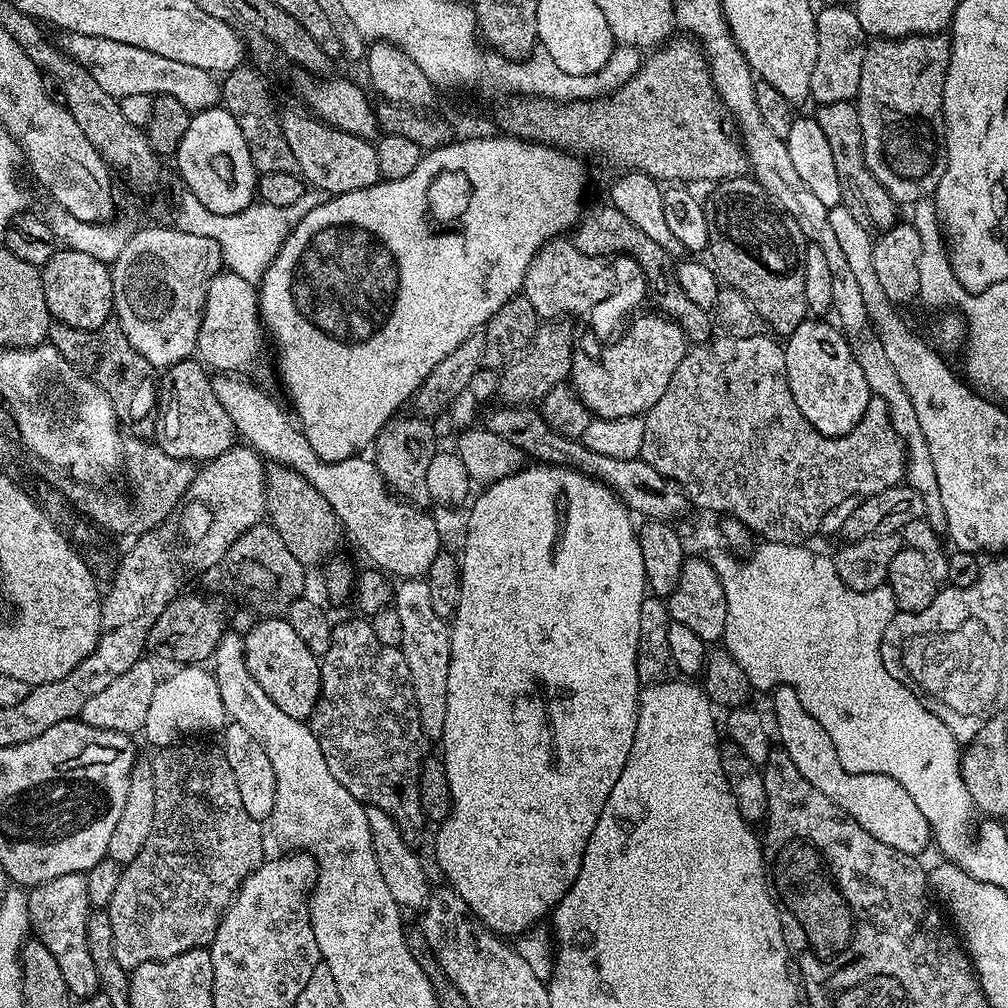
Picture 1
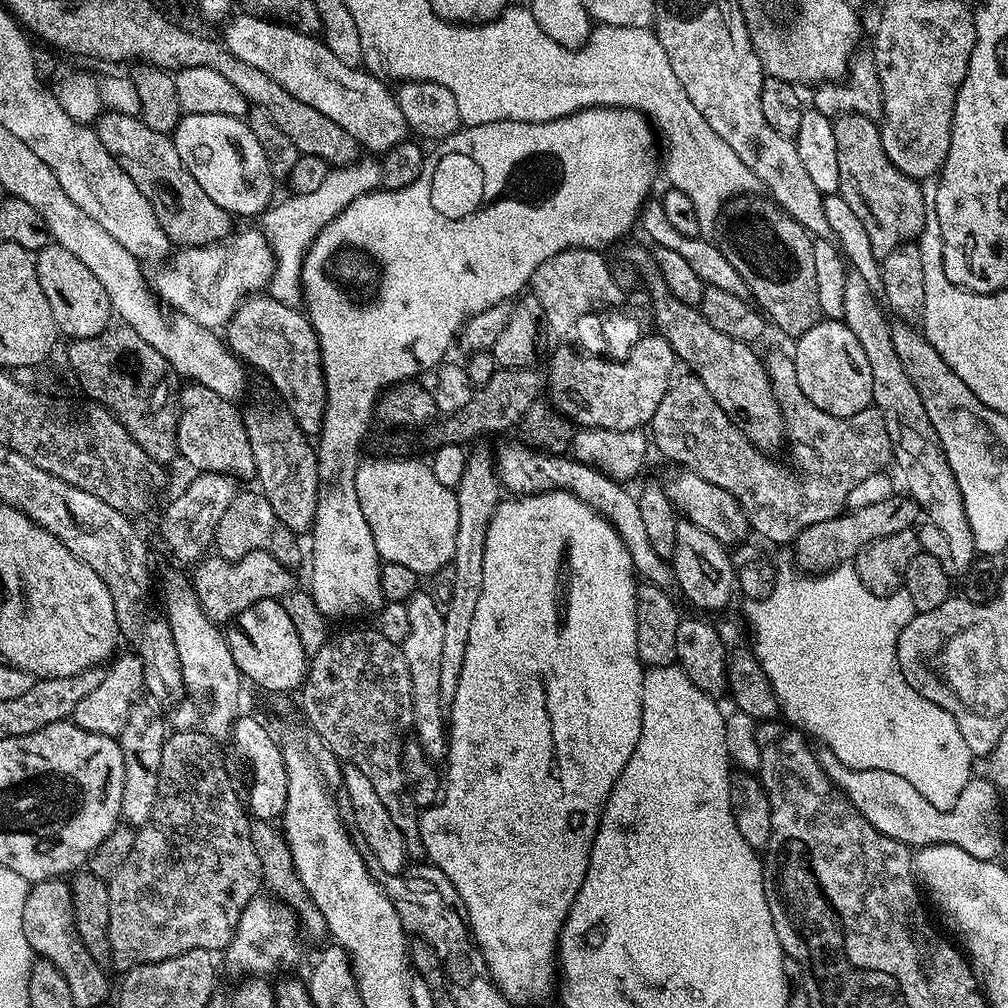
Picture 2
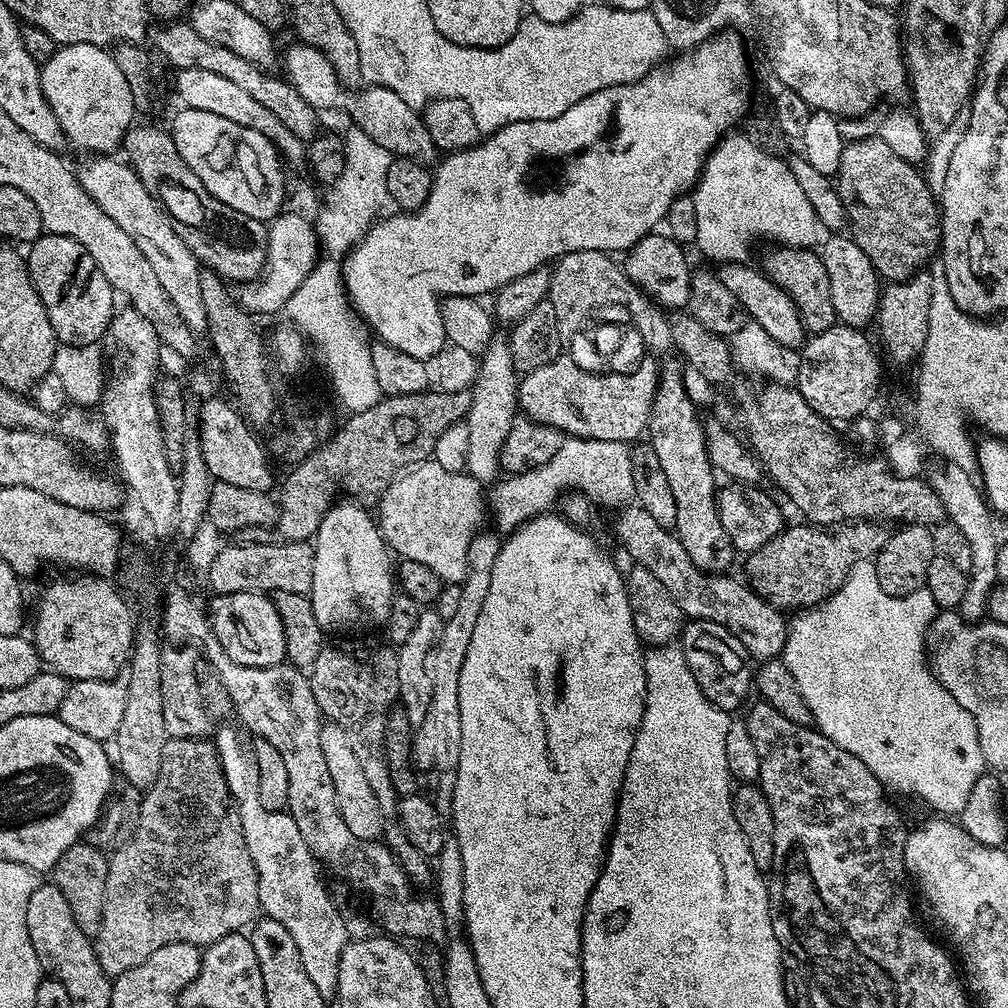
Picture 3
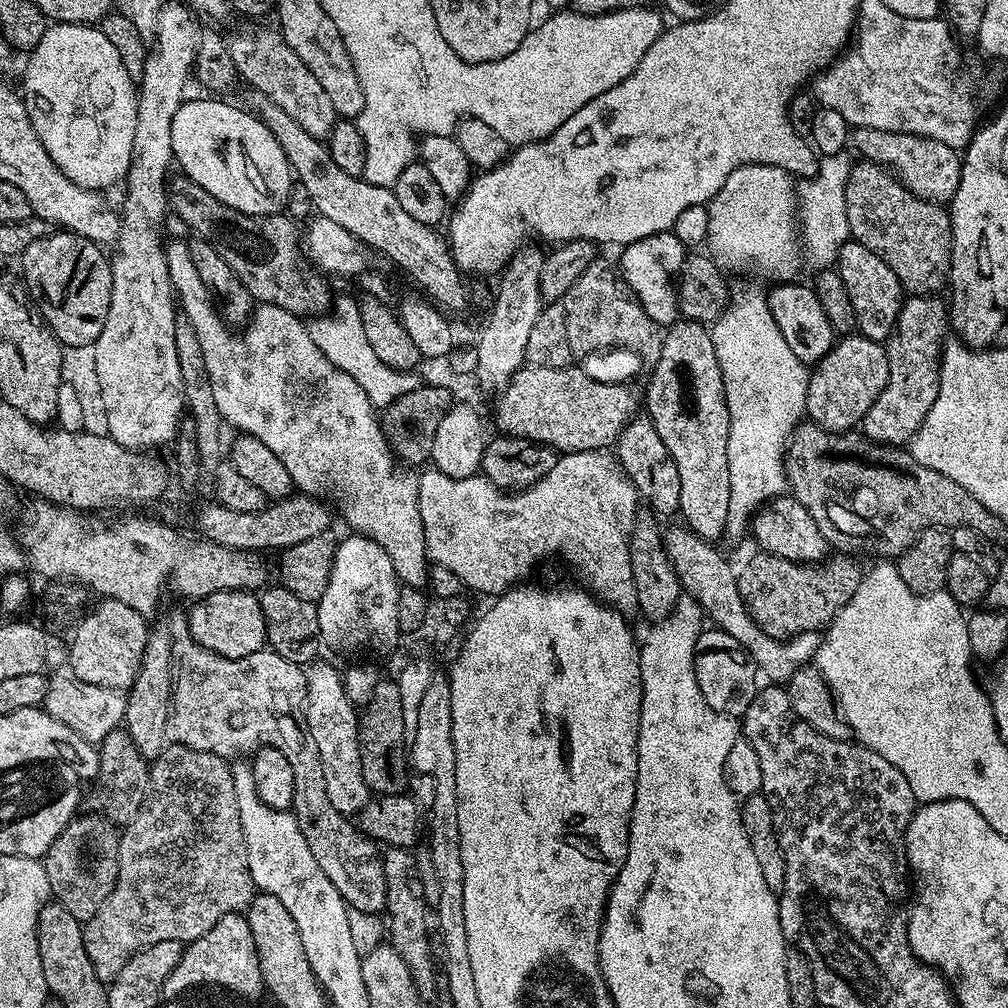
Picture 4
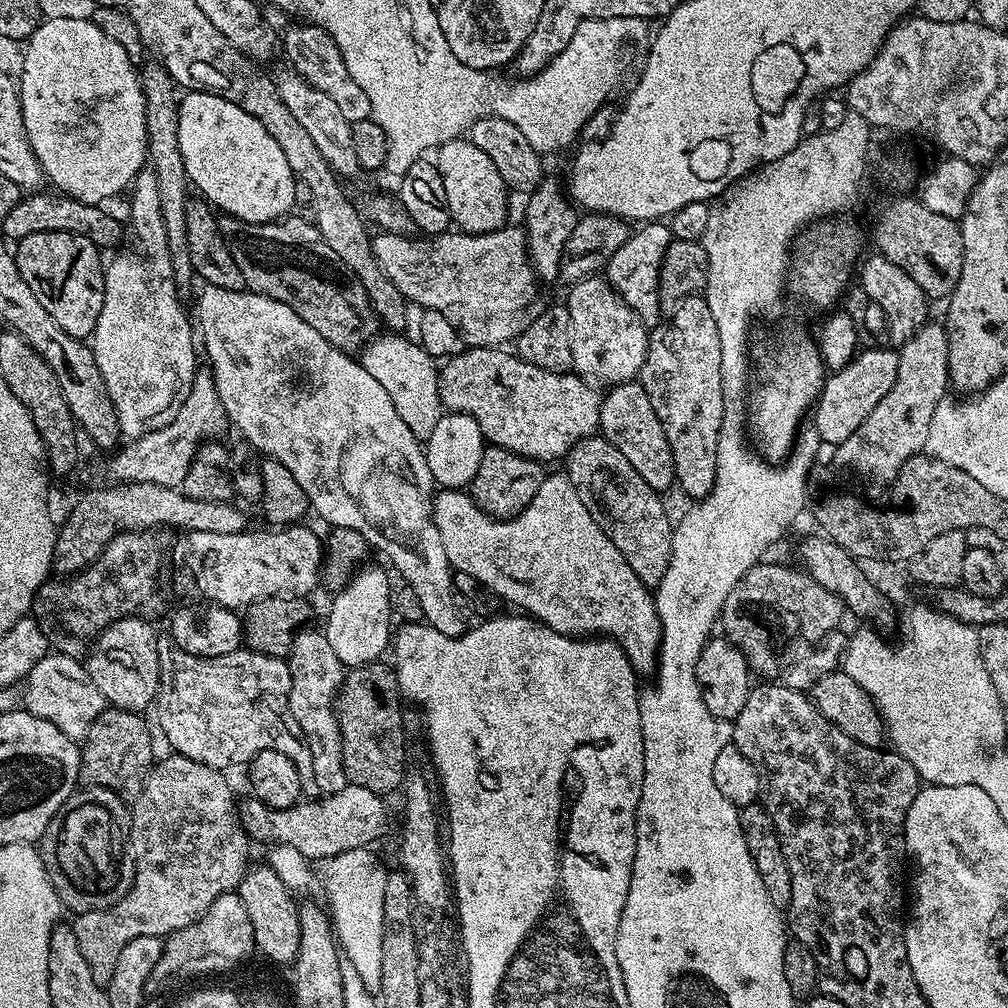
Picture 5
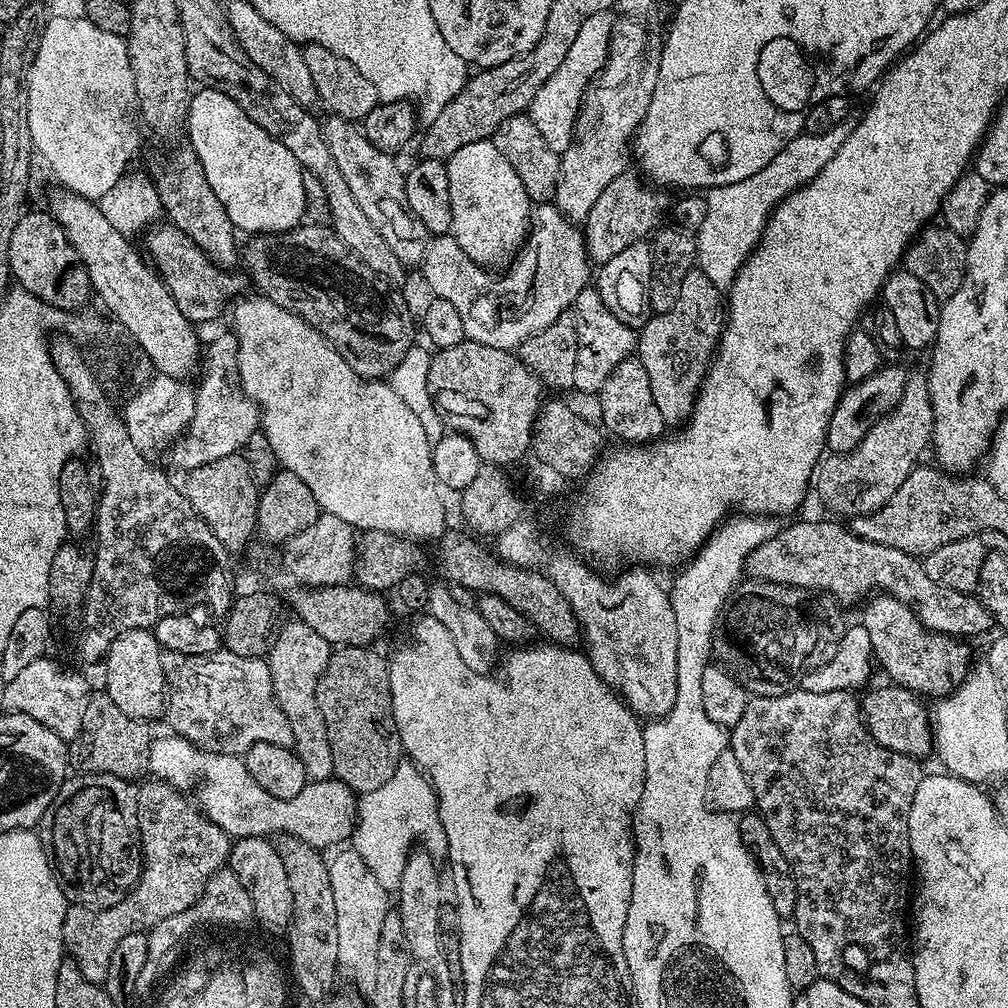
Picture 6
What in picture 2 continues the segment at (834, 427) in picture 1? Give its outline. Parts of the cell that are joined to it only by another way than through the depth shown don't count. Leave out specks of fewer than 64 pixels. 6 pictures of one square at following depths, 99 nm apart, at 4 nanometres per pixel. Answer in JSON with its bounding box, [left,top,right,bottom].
[794,318,872,416]

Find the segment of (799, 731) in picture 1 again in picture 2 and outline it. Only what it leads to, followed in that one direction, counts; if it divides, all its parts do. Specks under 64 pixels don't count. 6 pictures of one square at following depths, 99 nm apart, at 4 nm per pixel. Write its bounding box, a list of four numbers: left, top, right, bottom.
[817,746,1006,860]

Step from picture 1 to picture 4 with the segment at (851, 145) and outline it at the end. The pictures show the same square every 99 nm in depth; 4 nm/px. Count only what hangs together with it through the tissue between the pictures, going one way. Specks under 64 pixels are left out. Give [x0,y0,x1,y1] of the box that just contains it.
[846,159,952,296]

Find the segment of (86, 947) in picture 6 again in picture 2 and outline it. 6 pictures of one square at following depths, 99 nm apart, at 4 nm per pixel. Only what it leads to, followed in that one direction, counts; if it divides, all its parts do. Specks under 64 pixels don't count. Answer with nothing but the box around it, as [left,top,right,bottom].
[108,730,264,973]

